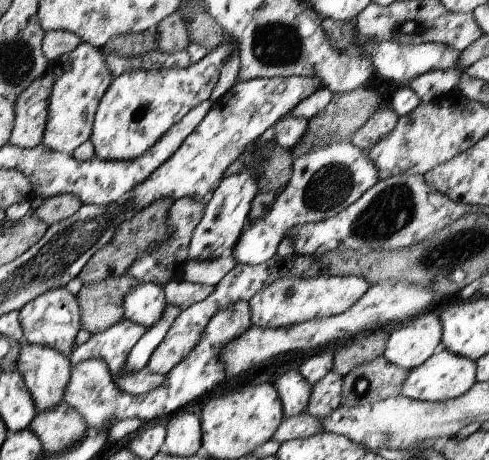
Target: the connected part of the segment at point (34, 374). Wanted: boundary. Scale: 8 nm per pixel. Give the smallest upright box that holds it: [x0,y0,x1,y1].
[16,342,72,414]

